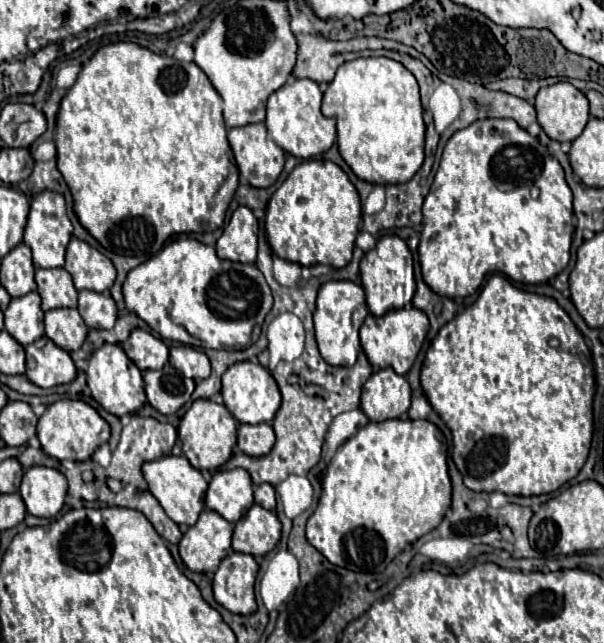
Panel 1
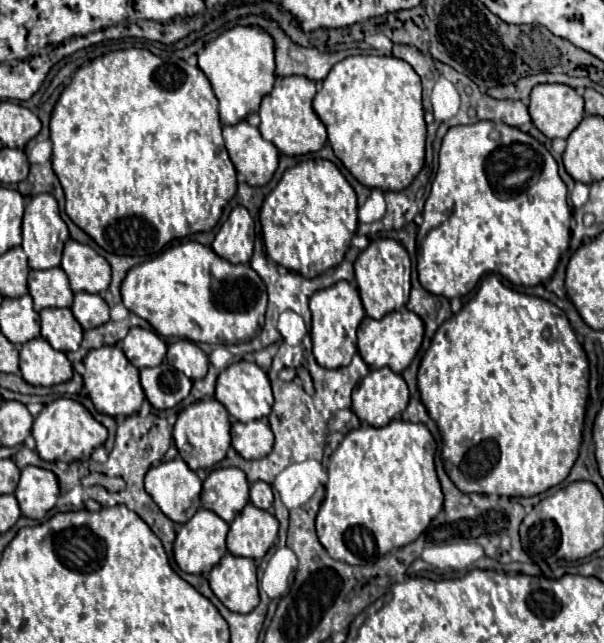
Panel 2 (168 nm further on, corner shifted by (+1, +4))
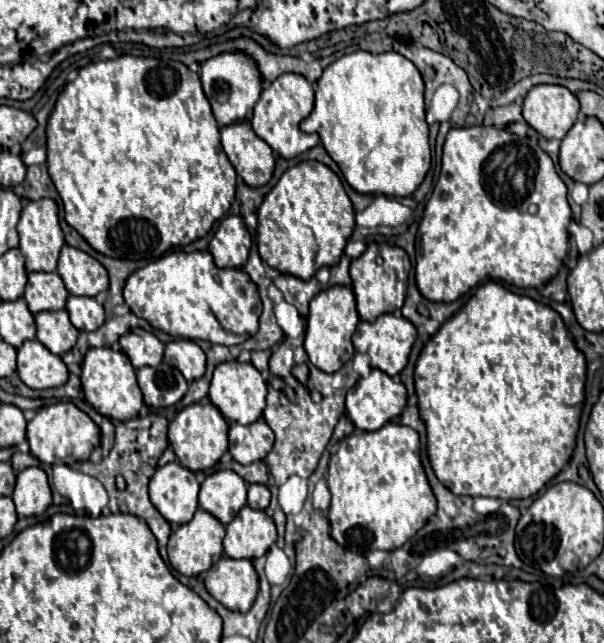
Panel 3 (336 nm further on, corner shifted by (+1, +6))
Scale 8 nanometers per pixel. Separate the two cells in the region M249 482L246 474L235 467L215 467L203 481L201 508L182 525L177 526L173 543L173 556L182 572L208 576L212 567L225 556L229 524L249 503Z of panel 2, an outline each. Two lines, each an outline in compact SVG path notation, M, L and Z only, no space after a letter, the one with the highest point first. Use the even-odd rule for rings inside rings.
M215 467L203 481L201 507L215 512L228 525L249 503L246 474L235 467Z
M201 507L198 509L188 522L177 526L176 531L173 556L182 572L208 576L212 567L216 566L223 556L228 553L226 540L229 525L215 512L211 512L207 508Z

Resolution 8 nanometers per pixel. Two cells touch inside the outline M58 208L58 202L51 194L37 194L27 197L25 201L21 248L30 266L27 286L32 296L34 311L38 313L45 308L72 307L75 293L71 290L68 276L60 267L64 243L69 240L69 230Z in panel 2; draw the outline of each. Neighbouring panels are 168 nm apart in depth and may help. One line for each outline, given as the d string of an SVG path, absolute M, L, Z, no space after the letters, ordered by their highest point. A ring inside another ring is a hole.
M51 194L27 197L22 217L22 243L30 269L48 270L60 267L64 243L69 240L69 230L60 216L58 202Z
M61 267L30 269L27 286L35 312L40 313L45 308L72 307L75 292L71 290L68 276Z

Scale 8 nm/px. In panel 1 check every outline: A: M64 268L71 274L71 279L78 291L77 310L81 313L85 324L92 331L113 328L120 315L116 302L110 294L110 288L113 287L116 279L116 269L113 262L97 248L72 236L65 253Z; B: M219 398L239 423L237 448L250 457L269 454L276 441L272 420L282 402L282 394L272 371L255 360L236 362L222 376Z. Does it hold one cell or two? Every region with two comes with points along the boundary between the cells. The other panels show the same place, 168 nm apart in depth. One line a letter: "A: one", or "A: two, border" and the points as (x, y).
A: two, border (78, 291), (80, 289), (109, 291)
B: two, border (271, 423), (261, 421), (258, 423), (241, 422), (239, 424)

